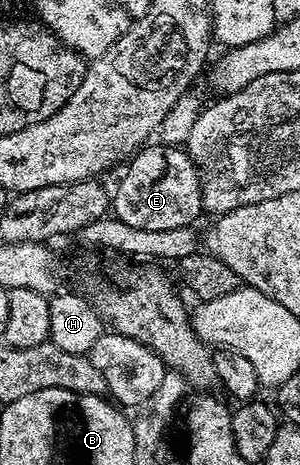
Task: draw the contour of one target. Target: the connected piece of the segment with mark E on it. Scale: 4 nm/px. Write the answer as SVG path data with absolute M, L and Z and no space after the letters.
M163 143L152 144L145 144L127 162L128 170L125 171L124 178L117 183L116 193L114 189L110 197L111 212L116 219L126 223L127 226L143 231L171 231L175 228L191 226L195 222L195 217L201 216L204 208L200 190L200 172L196 170L196 165L190 159L187 148Z

